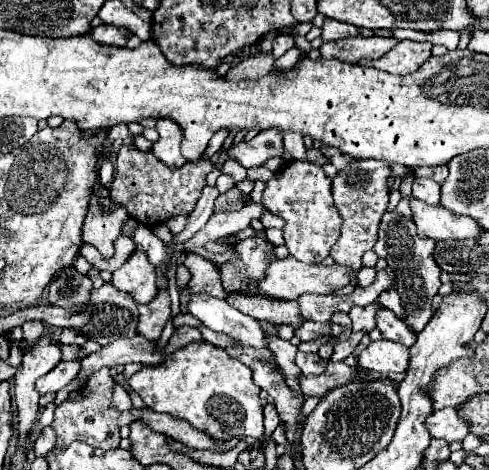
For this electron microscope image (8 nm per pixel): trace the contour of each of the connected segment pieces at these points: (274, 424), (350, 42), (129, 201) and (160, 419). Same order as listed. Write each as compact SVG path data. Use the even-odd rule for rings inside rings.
M267 403L267 405L265 405L265 439L263 439L263 443L260 445L262 452L265 450L267 441L271 439L273 431L279 427L279 423L281 423L281 419L279 419L279 413L277 413L275 405L273 405L273 403Z
M347 37L347 39L339 39L339 41L325 41L321 45L321 55L323 57L337 57L341 61L347 63L357 63L361 59L379 59L385 51L389 51L393 45L397 43L397 39L385 39L385 37Z
M123 145L117 153L115 177L109 187L111 199L123 205L133 219L143 225L155 227L173 215L191 213L205 187L205 175L213 169L211 161L185 163L181 169L167 169L151 151L139 151L135 145Z
M131 407L131 413L135 417L135 421L143 421L147 423L147 427L151 427L153 431L159 431L163 435L173 437L175 441L191 447L191 449L207 449L207 451L215 451L217 445L221 445L223 441L215 441L213 437L207 437L207 433L195 429L193 425L187 425L185 421L179 421L177 417L167 417L167 413L155 413L153 409L135 409Z

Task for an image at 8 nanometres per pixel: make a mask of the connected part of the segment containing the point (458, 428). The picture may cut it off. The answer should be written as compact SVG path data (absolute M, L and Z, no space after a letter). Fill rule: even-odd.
M443 409L443 411L433 411L427 421L425 421L431 437L443 437L449 443L451 441L461 441L469 433L467 421L459 417L457 409Z

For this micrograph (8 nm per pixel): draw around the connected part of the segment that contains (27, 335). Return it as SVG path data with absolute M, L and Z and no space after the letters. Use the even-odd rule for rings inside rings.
M27 321L25 325L23 325L23 339L29 343L29 345L33 345L33 341L35 339L39 339L43 335L43 323L41 321Z

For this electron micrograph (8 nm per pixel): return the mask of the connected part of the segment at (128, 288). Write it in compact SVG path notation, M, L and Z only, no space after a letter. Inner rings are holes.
M135 249L135 253L113 271L111 285L135 297L137 303L149 303L157 295L157 273L147 261L147 255L141 249Z

